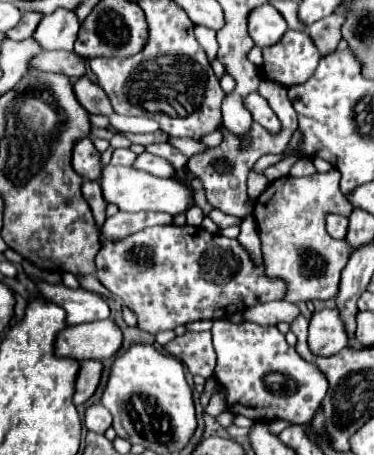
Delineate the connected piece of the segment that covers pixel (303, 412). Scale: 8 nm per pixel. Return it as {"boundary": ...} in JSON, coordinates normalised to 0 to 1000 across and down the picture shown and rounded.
{"boundary":[[[580,701],[570,705],[564,732],[580,771],[575,833],[607,855],[607,903],[682,925],[725,925],[735,916],[826,930],[858,899],[880,851],[869,820],[816,793],[741,719],[666,705],[623,714],[612,701]]]}

